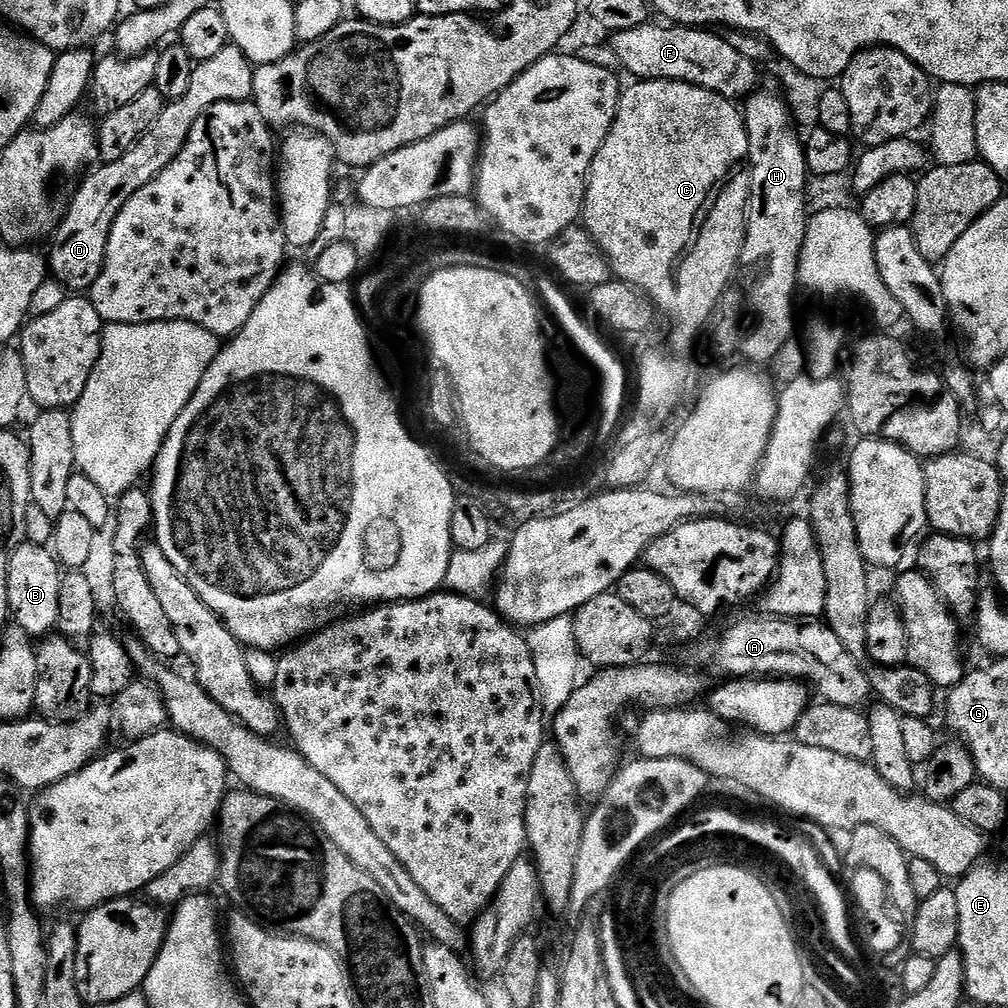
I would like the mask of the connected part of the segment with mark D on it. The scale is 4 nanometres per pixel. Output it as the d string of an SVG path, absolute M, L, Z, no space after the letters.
M231 42L227 43L214 58L197 63L193 67L190 86L186 86L179 98L165 103L158 118L154 118L152 125L121 156L93 167L79 181L80 189L73 194L72 200L70 196L67 201L64 218L52 236L52 252L48 254L51 275L59 280L65 289L84 290L96 279L100 267L104 264L108 230L112 227L114 218L130 197L138 194L142 186L158 178L158 174L162 174L162 170L166 170L166 166L170 166L174 158L178 158L196 119L218 102L252 100L253 71L254 65L246 59L244 51Z

